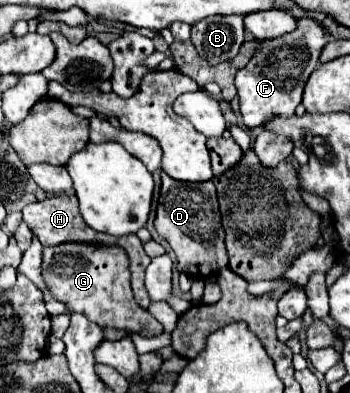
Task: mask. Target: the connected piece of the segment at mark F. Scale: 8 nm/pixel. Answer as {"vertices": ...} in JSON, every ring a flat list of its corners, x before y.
{"vertices":[[306,16,296,18,296,30,282,34,280,38,260,42,252,60,238,70,234,78,244,124,254,128,274,114,292,116,296,106,302,102,302,90,308,76,320,62,320,52,330,40,330,32,318,20]]}

